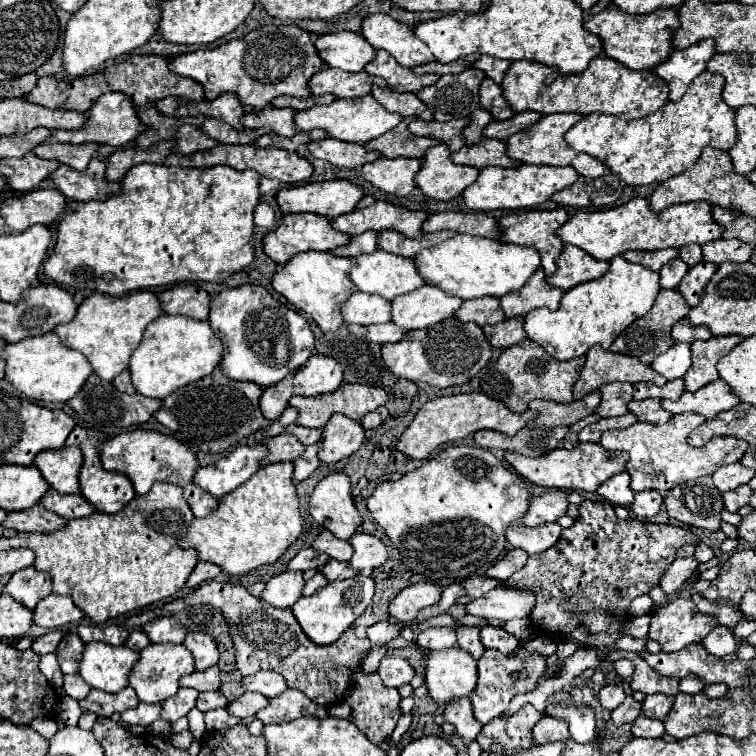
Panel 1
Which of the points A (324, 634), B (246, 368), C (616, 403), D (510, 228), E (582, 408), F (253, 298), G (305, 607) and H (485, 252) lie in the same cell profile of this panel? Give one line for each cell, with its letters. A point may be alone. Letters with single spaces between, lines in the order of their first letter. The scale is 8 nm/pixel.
A G
B F
C
D
E
H

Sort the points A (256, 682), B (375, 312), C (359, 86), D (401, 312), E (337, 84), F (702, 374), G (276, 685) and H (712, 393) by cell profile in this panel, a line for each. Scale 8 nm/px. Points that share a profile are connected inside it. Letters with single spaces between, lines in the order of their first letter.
A G
B
C E
D
F
H

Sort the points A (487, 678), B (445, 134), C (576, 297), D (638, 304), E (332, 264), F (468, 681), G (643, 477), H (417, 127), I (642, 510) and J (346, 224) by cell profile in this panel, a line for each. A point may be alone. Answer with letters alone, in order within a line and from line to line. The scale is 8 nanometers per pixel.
A
B H
C D
E
F
G
I
J

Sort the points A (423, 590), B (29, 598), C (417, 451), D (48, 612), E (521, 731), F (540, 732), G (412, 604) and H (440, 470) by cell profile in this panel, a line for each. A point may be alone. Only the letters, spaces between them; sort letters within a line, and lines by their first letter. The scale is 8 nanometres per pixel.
A G
B
C
D
E
F
H

